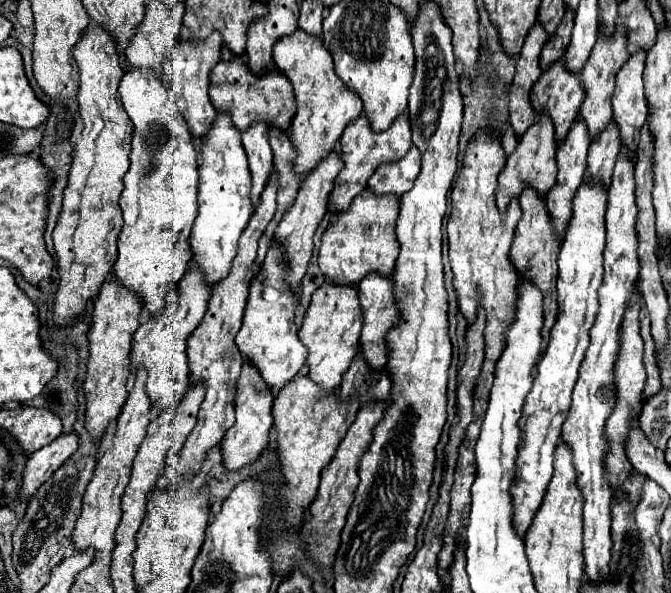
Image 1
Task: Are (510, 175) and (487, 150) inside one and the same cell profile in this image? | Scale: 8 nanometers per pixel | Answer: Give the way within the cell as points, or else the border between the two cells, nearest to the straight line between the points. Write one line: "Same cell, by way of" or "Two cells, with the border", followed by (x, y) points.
Two cells, with the border (506, 158), (504, 168), (501, 170), (497, 180), (496, 205), (501, 214), (505, 216), (509, 204), (514, 199), (518, 199)

